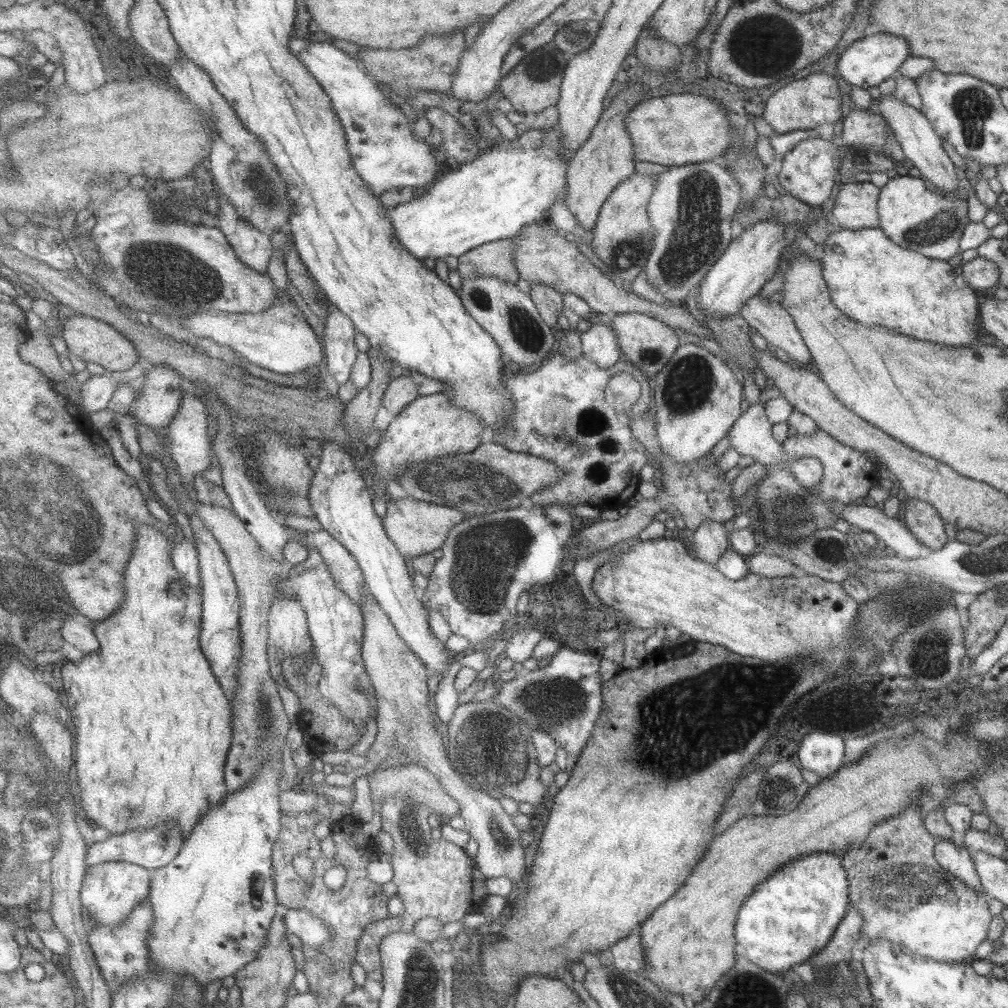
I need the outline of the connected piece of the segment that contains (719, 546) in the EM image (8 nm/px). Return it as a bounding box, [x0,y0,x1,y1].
[691,519,730,566]

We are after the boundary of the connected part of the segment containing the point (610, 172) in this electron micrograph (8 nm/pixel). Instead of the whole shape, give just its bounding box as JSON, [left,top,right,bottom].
[565,84,642,230]

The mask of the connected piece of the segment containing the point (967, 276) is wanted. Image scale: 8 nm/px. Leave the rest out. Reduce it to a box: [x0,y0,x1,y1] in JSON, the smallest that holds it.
[959,256,1000,290]

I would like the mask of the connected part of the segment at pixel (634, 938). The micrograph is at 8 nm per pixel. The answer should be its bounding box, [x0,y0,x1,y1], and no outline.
[609,929,645,973]

